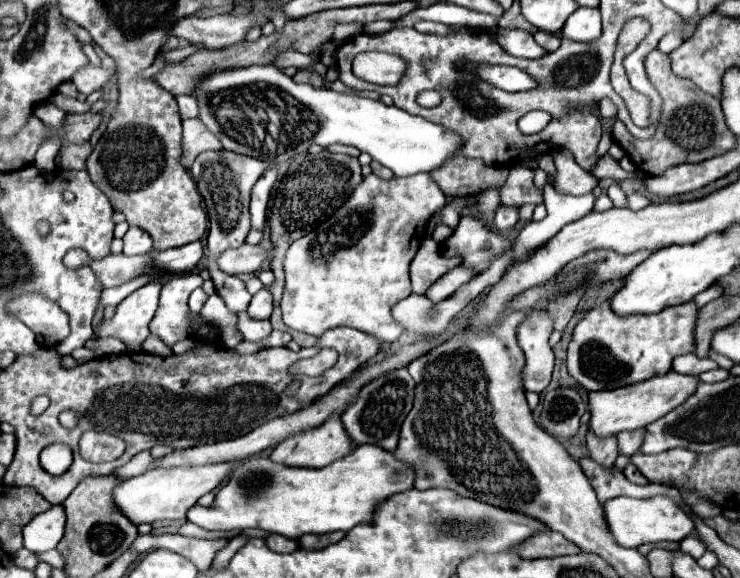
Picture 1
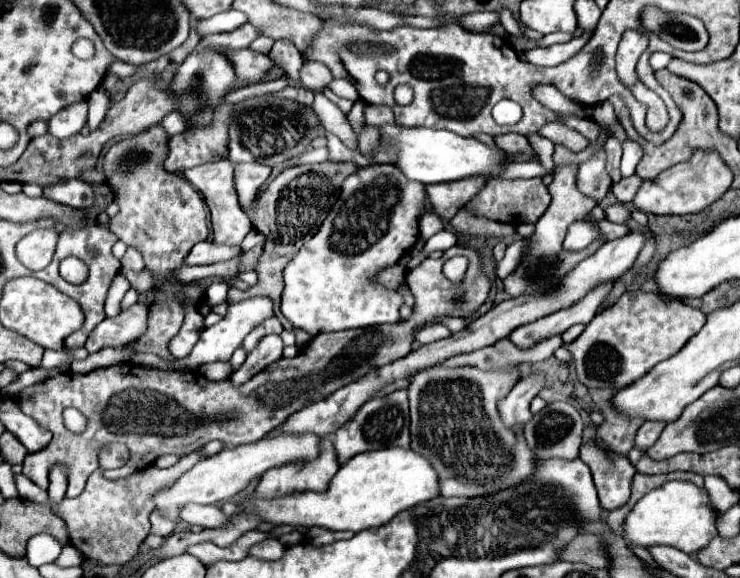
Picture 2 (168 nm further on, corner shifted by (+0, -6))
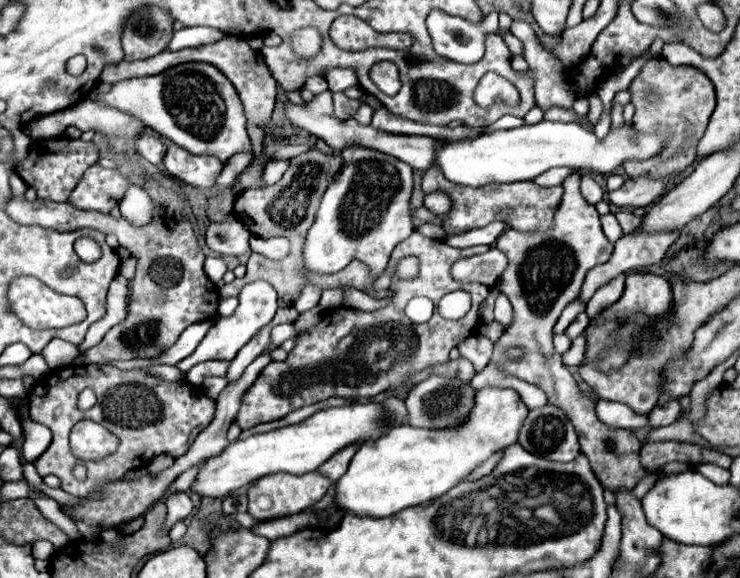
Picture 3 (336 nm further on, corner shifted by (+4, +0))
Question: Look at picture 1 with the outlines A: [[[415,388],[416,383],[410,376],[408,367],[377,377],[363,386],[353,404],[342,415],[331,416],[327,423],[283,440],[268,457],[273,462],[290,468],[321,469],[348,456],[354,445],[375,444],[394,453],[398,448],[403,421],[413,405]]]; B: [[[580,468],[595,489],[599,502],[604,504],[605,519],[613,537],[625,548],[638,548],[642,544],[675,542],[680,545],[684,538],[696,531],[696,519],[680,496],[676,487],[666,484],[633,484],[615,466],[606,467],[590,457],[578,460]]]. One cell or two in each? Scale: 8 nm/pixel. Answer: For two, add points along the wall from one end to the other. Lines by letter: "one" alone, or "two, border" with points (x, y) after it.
A: two, border (340, 415), (339, 419), (343, 429), (353, 445)
B: two, border (605, 505), (612, 497), (617, 496), (642, 498), (666, 494), (690, 512)

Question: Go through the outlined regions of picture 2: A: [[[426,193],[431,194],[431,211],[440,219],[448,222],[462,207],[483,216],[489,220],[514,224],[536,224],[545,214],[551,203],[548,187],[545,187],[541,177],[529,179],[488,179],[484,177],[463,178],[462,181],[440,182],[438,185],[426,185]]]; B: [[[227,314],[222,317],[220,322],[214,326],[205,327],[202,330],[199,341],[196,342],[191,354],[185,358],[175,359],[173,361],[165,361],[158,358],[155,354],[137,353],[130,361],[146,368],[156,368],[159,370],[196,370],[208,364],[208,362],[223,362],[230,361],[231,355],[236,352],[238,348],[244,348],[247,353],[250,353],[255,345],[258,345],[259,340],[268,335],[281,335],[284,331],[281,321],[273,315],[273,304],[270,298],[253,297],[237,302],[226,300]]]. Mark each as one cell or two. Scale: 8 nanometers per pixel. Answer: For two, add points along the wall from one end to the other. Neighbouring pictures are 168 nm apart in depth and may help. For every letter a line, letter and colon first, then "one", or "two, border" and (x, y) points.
A: two, border (487, 180), (477, 193), (465, 206)
B: two, border (273, 315), (263, 319), (243, 339), (241, 342), (242, 347)

